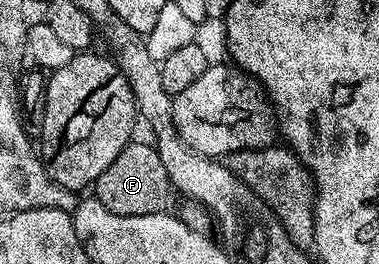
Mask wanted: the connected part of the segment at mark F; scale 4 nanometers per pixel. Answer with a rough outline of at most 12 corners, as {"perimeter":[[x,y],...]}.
{"perimeter":[[132,140],[93,183],[117,216],[168,209],[154,145]]}

